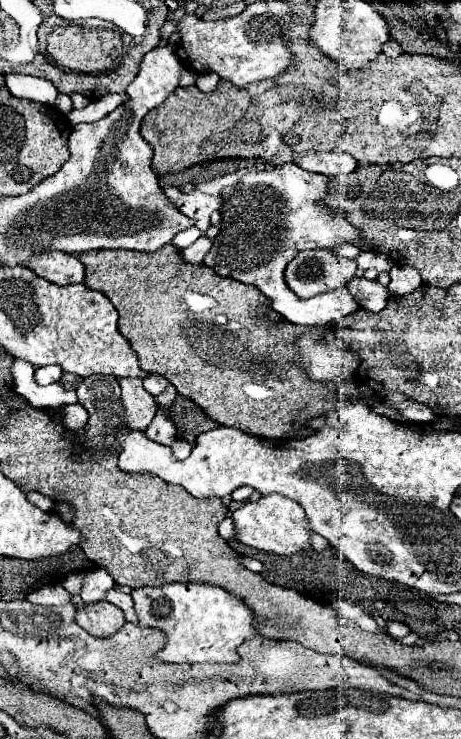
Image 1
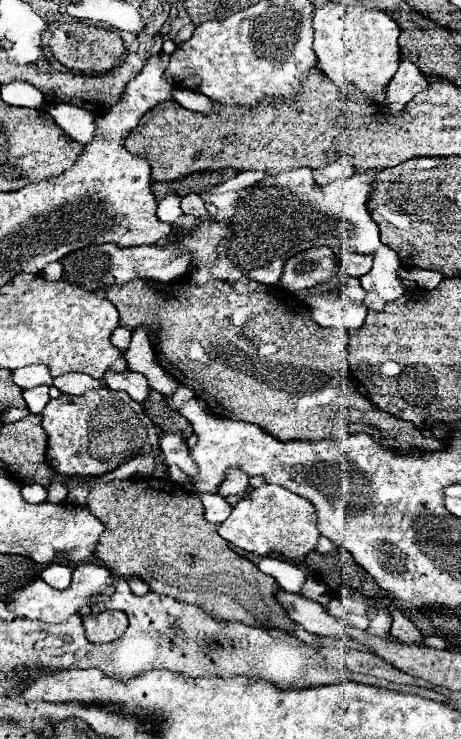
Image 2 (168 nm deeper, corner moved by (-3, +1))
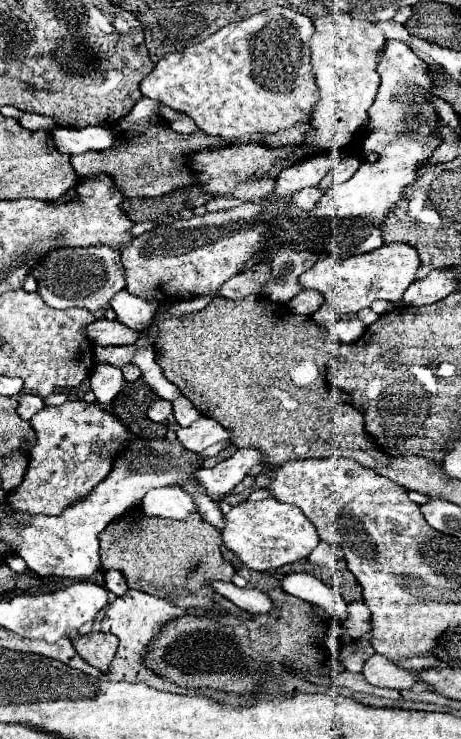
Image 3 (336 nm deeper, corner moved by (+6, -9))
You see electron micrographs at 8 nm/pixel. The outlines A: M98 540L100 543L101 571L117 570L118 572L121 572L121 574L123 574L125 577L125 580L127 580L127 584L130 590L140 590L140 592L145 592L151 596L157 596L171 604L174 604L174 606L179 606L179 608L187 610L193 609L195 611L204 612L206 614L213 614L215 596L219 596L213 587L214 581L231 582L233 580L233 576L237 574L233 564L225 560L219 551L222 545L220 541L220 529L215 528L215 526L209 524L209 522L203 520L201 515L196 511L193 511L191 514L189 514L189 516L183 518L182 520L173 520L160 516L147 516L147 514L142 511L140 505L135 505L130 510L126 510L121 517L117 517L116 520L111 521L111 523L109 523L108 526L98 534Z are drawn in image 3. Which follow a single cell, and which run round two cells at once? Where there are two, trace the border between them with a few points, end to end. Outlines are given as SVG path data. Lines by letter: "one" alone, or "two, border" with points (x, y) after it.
A: one

